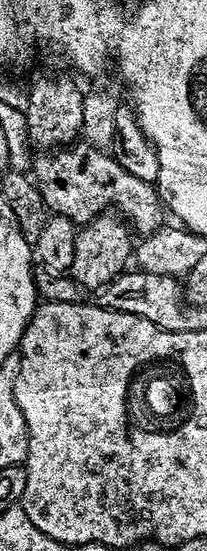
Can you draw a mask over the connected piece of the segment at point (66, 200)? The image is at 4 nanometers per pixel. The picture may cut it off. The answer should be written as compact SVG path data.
M77 142L48 150L33 159L31 171L49 213L65 216L77 226L86 225L95 216L103 216L109 210L115 210L127 221L131 231L141 237L159 232L165 227L166 205L155 183L148 183L122 170L116 157L105 149Z

